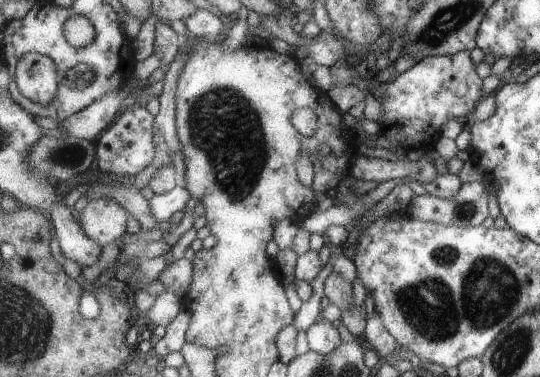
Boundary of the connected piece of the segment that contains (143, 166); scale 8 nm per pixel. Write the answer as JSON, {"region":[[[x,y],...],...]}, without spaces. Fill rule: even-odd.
{"region":[[[131,104],[110,128],[96,141],[97,167],[101,172],[112,172],[118,178],[137,176],[145,171],[156,158],[155,130],[156,116],[144,106]]]}

